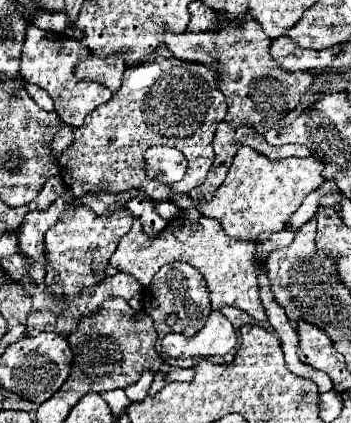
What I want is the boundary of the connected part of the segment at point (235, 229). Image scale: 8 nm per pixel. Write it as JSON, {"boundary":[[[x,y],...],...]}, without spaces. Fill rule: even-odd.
{"boundary":[[[243,146],[233,158],[225,182],[217,188],[217,192],[209,202],[193,202],[193,198],[189,198],[187,194],[187,196],[173,196],[173,204],[177,204],[177,208],[181,210],[197,208],[203,216],[217,218],[225,234],[235,240],[257,242],[263,232],[271,234],[287,226],[287,220],[301,206],[303,198],[325,182],[321,172],[323,164],[315,156],[269,160],[259,152],[253,152],[253,148]]]}

